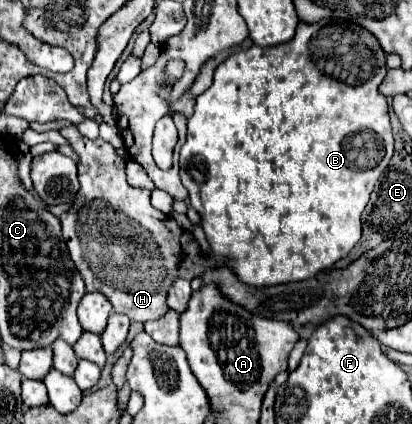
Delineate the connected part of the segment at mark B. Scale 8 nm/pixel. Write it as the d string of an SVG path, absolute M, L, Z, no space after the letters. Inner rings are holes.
M316 22L316 24L300 24L292 42L260 48L252 46L248 50L236 50L236 54L228 56L214 72L212 86L196 98L194 114L188 118L188 140L180 150L180 180L188 190L190 206L202 218L202 230L210 244L210 250L222 258L226 258L224 266L230 268L242 284L248 286L278 286L290 282L302 282L318 272L330 268L340 258L348 256L350 250L362 236L362 220L360 214L370 200L370 192L386 170L392 150L394 138L390 132L388 118L388 102L378 92L380 82L386 76L386 54L380 50L380 44L372 38L372 34L364 32L364 28L352 22Z

